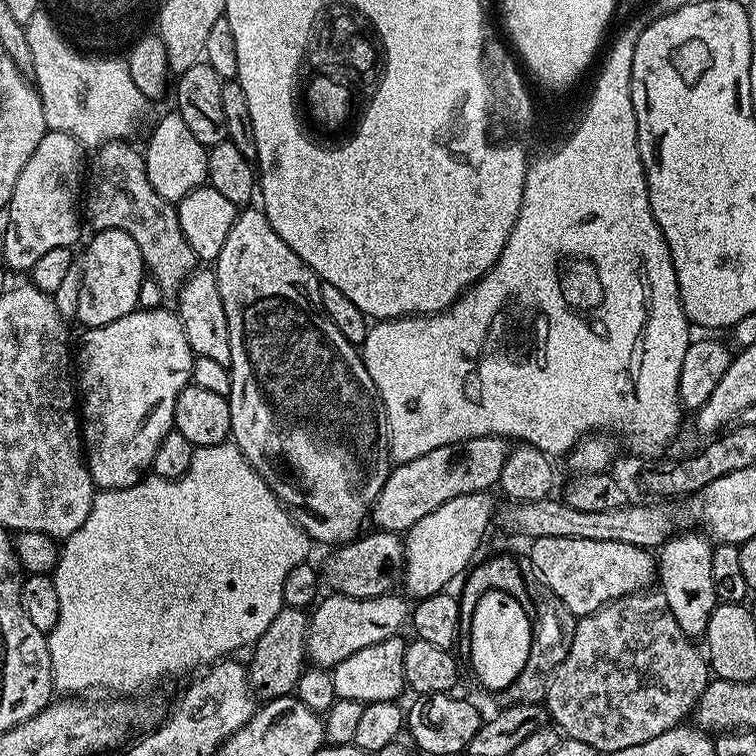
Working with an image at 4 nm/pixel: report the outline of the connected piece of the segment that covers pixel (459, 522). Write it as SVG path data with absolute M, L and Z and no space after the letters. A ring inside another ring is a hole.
M491 491L462 494L442 502L438 510L430 510L426 518L414 522L414 526L403 537L404 541L404 578L402 588L409 597L423 598L435 592L445 591L455 576L469 571L468 563L476 556L484 535L488 532L488 523L492 520L492 511L496 504L492 501Z

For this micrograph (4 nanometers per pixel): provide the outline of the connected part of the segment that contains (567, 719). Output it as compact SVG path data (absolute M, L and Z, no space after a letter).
M659 590L635 592L611 600L597 612L579 617L570 650L548 687L546 711L551 723L567 739L586 742L598 754L611 754L614 750L626 750L626 746L650 742L650 738L658 738L658 734L683 725L710 683L708 661L696 644L678 626Z

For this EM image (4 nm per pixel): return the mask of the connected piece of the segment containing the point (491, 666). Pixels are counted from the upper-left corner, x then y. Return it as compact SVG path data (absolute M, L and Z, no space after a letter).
M492 587L485 591L474 609L469 638L472 640L468 660L472 664L479 687L492 694L499 694L522 674L526 658L530 658L532 617L529 609L522 607L507 592Z

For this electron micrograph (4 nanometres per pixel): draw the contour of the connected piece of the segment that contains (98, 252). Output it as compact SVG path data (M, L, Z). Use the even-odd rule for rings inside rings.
M122 230L96 232L84 252L84 260L79 261L82 270L82 288L78 290L77 321L84 323L85 329L106 326L138 308L139 287L146 279L144 259L130 234Z

